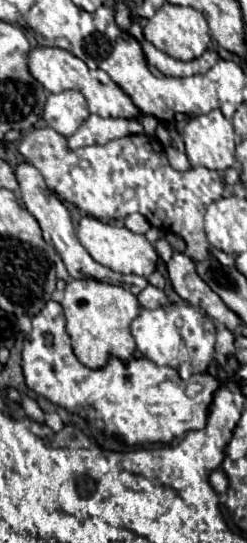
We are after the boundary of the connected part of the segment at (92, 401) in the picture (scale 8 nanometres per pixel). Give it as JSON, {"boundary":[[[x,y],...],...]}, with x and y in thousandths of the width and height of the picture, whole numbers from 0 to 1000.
{"boundary":[[[198,554],[134,587],[134,606],[109,613],[93,628],[85,646],[85,676],[101,691],[101,705],[126,720],[182,731],[190,738],[312,761],[336,772],[393,775],[409,772],[425,779],[425,801],[482,808],[498,820],[579,820],[579,816],[692,816],[709,805],[741,805],[757,794],[822,790],[838,779],[838,750],[862,735],[870,716],[895,709],[879,698],[862,698],[846,687],[798,687],[773,691],[765,702],[741,702],[725,687],[700,676],[644,676],[595,657],[571,661],[514,661],[490,665],[474,657],[441,657],[425,676],[409,680],[360,680],[304,657],[279,617],[263,610],[263,580],[231,554]]]}

